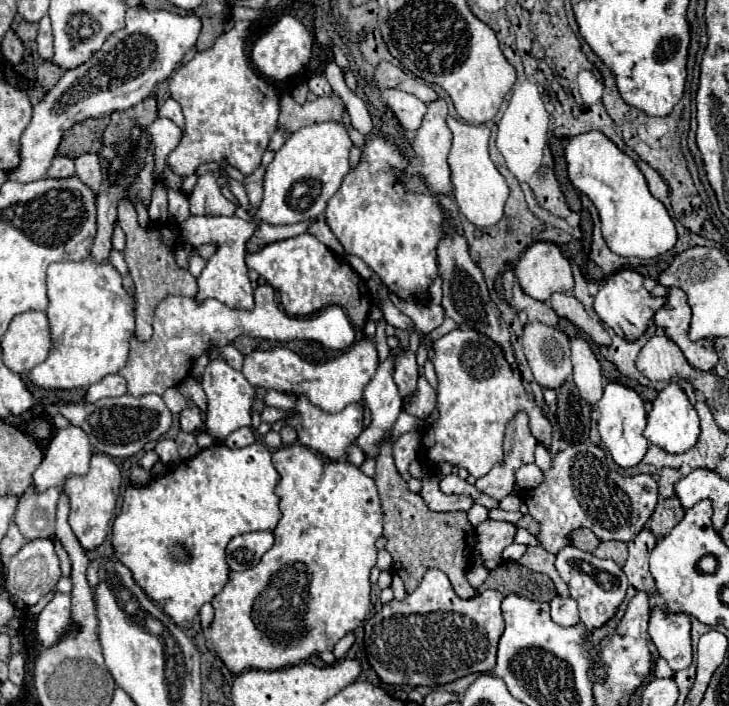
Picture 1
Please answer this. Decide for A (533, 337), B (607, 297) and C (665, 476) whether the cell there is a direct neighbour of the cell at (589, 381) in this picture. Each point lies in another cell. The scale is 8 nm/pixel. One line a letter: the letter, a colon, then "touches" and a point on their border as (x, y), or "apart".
A: touches (570, 358)
B: apart
C: apart

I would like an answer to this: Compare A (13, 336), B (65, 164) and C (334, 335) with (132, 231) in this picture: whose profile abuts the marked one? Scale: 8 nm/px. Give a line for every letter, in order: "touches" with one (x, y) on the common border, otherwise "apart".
A: apart
B: apart
C: touches (154, 311)

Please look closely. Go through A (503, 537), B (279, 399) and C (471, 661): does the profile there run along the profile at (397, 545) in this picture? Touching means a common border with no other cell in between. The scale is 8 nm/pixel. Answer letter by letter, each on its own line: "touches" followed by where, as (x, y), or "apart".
A: touches (475, 539)
B: apart
C: touches (448, 580)

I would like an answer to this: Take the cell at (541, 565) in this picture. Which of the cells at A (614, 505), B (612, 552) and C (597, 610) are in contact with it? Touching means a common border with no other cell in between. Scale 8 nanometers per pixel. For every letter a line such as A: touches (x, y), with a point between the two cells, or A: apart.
A: touches (546, 549)
B: apart
C: touches (561, 576)

